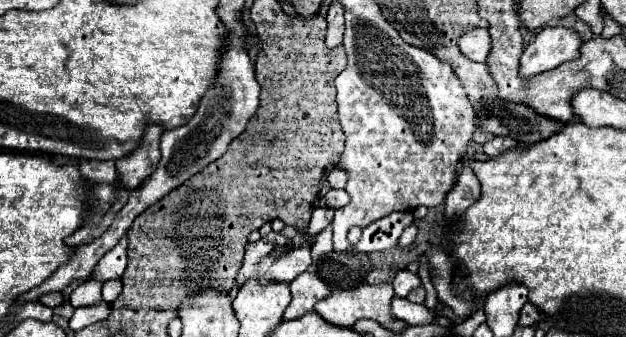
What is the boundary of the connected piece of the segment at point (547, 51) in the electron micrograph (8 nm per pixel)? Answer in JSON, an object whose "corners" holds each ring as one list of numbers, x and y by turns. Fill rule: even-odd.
{"corners":[[545,26,535,40,525,48,521,56,521,78,537,76,545,70,553,70,563,62,579,58,579,46,583,38,565,26]]}

